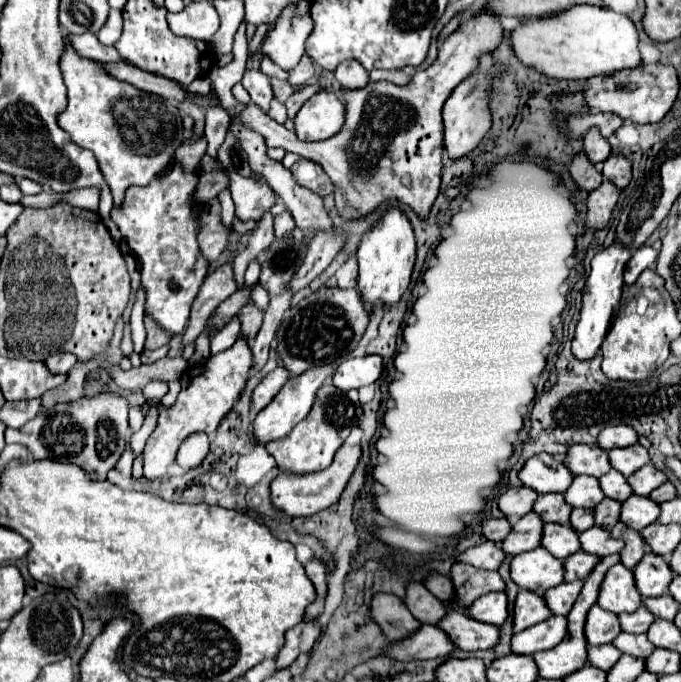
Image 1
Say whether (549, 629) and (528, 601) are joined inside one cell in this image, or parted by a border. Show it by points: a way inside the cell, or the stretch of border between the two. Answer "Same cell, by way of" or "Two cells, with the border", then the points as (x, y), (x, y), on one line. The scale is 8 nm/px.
Two cells, with the border (513, 633), (523, 632), (526, 628), (547, 620), (551, 615)

